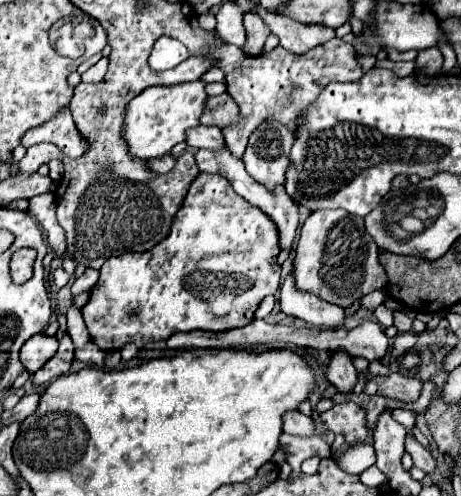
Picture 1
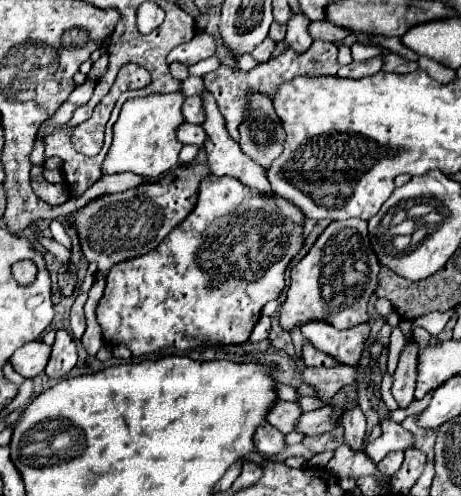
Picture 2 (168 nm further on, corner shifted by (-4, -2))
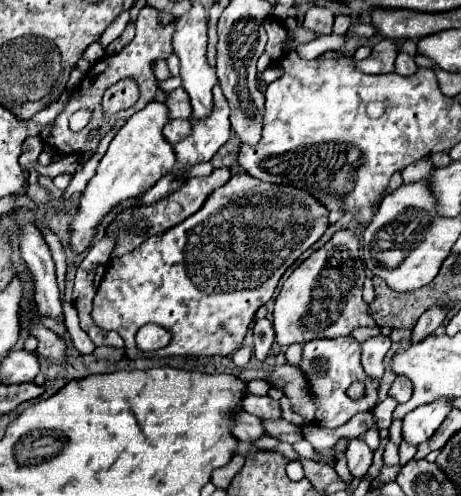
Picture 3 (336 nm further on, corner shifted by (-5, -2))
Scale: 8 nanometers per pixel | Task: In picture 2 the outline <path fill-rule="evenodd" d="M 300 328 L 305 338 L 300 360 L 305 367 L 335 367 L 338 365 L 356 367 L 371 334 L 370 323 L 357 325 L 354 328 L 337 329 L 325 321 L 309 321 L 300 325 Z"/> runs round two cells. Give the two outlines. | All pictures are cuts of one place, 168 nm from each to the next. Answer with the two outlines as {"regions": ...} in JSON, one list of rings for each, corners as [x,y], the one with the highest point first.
{"regions":[[[[309,321],[300,325],[305,341],[329,355],[338,365],[356,367],[371,334],[370,323],[354,328],[337,329],[325,321]]],[[[305,341],[300,354],[300,360],[305,367],[335,367],[338,363],[331,359],[329,355],[321,351],[317,351],[311,343]]]]}

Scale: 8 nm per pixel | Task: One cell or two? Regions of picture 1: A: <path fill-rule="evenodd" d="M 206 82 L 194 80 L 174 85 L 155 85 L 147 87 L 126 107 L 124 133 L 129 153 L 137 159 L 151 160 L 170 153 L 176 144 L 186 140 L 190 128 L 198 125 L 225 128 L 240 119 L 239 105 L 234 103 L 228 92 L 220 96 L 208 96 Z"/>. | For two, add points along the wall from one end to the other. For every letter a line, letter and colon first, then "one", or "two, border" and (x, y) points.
A: two, border (210, 97), (205, 101), (204, 109), (199, 119), (200, 124)

